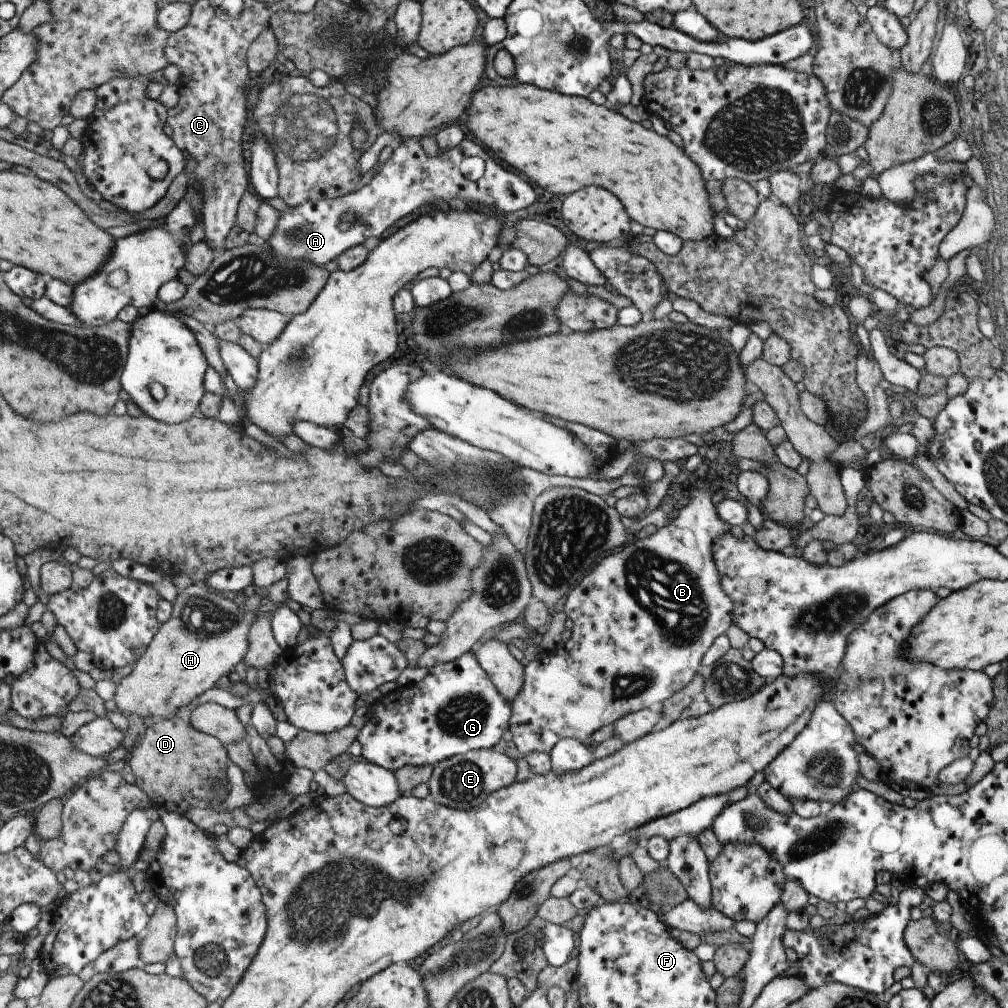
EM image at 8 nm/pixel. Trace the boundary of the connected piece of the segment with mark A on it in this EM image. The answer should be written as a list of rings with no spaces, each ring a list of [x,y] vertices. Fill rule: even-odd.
[[[418,139],[401,140],[392,150],[391,156],[376,172],[375,176],[369,180],[362,188],[351,191],[342,197],[327,198],[327,200],[306,200],[302,205],[289,207],[286,211],[281,211],[279,224],[273,236],[268,242],[272,254],[290,261],[305,261],[322,267],[329,260],[341,256],[343,252],[352,246],[361,245],[369,236],[381,238],[385,228],[389,228],[391,224],[395,224],[397,220],[415,214],[417,210],[421,210],[425,204],[429,202],[437,202],[437,200],[451,200],[451,198],[461,198],[467,204],[483,204],[483,206],[491,206],[499,212],[510,213],[514,216],[518,212],[523,214],[527,206],[531,206],[535,202],[535,194],[533,188],[519,178],[513,172],[507,172],[505,168],[501,168],[481,146],[471,142],[471,140],[463,139],[455,148],[441,151],[438,150],[438,156],[431,157],[425,155]],[[467,156],[479,156],[484,162],[484,172],[482,176],[475,180],[467,180],[459,171],[459,166],[463,162],[463,158]]]

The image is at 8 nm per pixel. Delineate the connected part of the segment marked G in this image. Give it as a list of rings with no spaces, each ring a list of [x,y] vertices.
[[[467,651],[455,660],[429,667],[425,676],[418,682],[395,686],[392,691],[383,694],[369,706],[367,717],[367,721],[356,736],[361,746],[360,755],[368,763],[393,772],[407,765],[435,766],[443,759],[470,750],[491,748],[508,728],[510,706],[497,692],[472,651]]]

